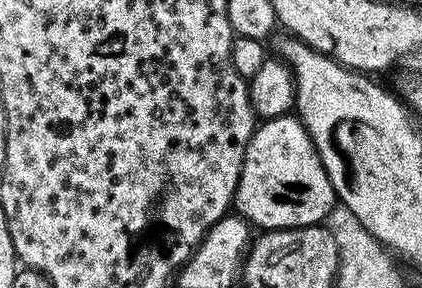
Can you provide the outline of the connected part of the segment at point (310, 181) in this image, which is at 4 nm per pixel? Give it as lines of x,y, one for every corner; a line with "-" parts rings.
288,114
262,121
256,127
243,155
241,178
235,191
234,211
242,216
248,225
259,230
304,228
310,224
322,225
336,204
337,197
329,182
329,174
325,174
325,166
299,118

